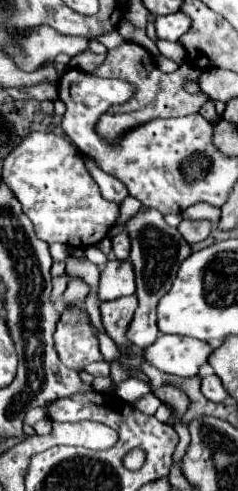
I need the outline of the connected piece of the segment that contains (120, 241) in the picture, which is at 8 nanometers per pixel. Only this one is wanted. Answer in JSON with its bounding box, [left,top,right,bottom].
[112,232,130,260]

